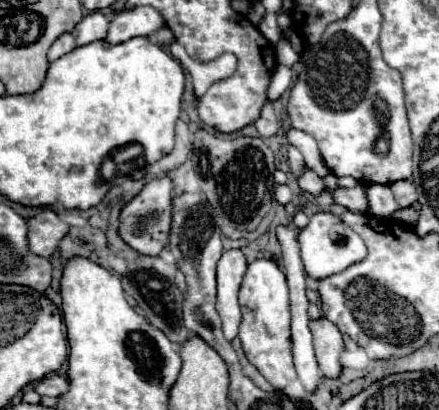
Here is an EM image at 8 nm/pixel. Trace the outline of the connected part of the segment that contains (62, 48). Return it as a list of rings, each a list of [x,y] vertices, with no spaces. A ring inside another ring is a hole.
[[[64,33],[64,35],[58,37],[58,39],[54,41],[54,45],[50,47],[48,59],[50,59],[50,61],[56,61],[56,59],[60,59],[62,55],[70,53],[72,49],[76,49],[76,39],[74,39],[72,33]]]

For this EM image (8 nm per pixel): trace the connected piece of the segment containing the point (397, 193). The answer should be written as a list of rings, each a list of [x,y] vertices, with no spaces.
[[[396,181],[390,187],[400,207],[412,207],[416,203],[416,187],[412,181]]]

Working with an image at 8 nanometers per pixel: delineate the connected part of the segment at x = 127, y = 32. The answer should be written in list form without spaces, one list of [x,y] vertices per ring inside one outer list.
[[[154,7],[126,9],[116,13],[116,17],[110,21],[106,41],[118,45],[134,37],[148,37],[154,31],[158,31],[162,25],[164,25],[162,15]]]

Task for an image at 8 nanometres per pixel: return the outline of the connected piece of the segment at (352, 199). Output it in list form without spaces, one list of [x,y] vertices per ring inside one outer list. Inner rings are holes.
[[[330,173],[324,177],[324,183],[328,187],[328,191],[334,195],[336,203],[350,209],[350,211],[360,211],[360,213],[368,213],[368,199],[366,199],[366,191],[362,185],[354,187],[354,189],[342,189],[336,185],[336,177]]]

